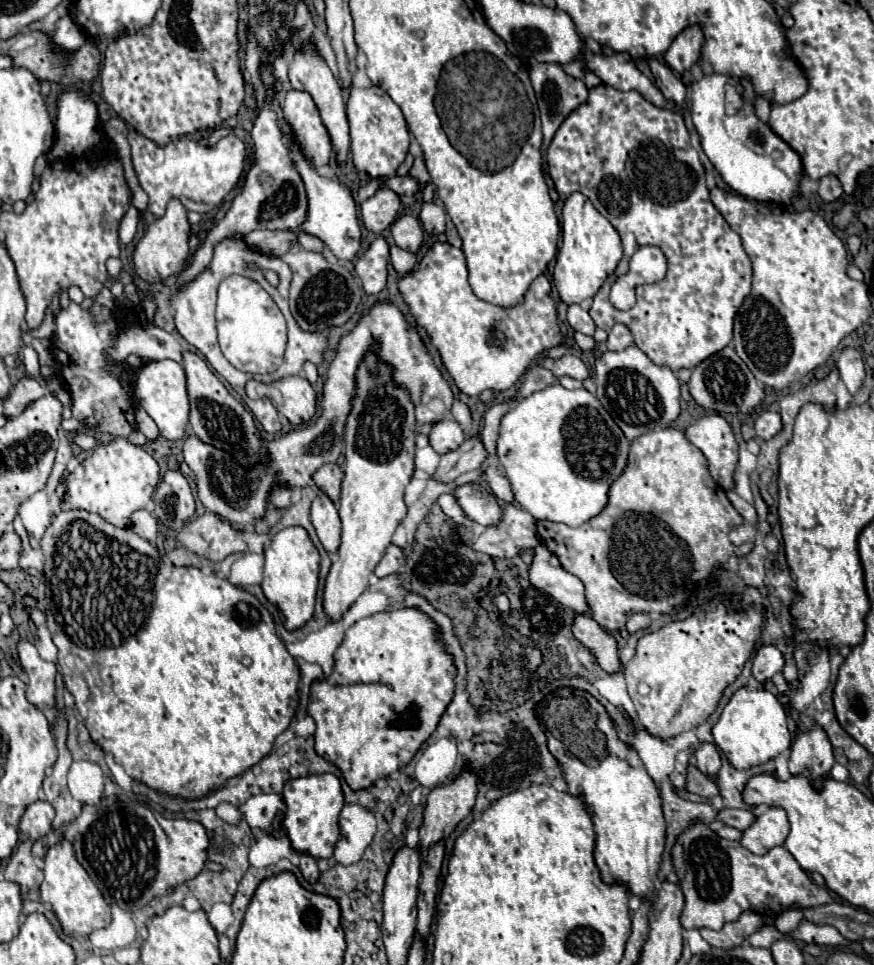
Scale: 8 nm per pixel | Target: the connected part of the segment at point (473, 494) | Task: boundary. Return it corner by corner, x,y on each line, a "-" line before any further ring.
470,483
470,485
458,485
454,489
454,497
460,505
460,509
470,517
472,521
488,527
500,521
500,505
496,497
490,493
486,483

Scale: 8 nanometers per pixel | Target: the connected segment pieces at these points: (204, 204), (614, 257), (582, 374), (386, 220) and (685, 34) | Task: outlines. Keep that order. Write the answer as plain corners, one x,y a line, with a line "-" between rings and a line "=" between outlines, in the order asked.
134,129
128,131
128,143
132,151
132,165
142,189
148,193
148,211
154,217
162,217
170,199
180,199
190,211
208,213
220,207
222,199
236,187
242,169
246,149
236,135
222,137
214,147
204,147
200,137
180,137
168,147
158,147
=
572,193
562,207
562,247
556,255
552,282
556,285
560,299
570,303
582,303
592,299
604,281
614,273
622,259
622,243
612,223
602,217
582,193
=
572,353
560,357
560,359
546,359
544,367
550,369
556,377
574,377
578,381
584,381
588,377
588,367
584,365
584,361
=
378,189
360,205
360,219
372,233
380,233
392,225
400,209
400,197
392,189
=
688,25
670,49
664,53
664,61
676,71
676,73
686,73
698,59
700,59
700,49
704,43
704,33
700,25

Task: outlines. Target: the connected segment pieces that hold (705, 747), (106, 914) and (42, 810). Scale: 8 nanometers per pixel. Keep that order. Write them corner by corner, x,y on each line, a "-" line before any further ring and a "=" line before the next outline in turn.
698,743
696,751
694,751
694,759
696,759
696,767
710,777
716,777
720,771
720,753
716,749
714,743
=
62,839
60,843
48,849
42,871
44,871
44,881
40,885
42,901
52,903
54,913
58,915
64,933
72,937
80,937
80,935
90,935
92,931
110,925
110,919
112,919
110,905
104,901
100,889
96,889
96,883
88,877
80,861
76,861
76,853
68,839
=
36,801
26,809
20,821
20,831
28,835
32,841
42,839
52,831
52,819
54,819
52,805
48,801

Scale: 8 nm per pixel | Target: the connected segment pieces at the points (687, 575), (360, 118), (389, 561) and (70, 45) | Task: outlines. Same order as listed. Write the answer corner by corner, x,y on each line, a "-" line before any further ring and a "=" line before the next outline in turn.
658,429
632,441
628,465
612,483
612,489
608,491
608,505
602,513
580,527
568,527
552,521
538,521
536,527
540,541
560,559
562,567
584,583
586,599
598,625
608,631
620,631
626,627
630,611
674,613
688,601
692,585
706,583
712,571
718,565
728,563
732,555
750,553
752,543
736,547
728,541
730,529
738,523
742,523
740,513
732,507
724,489
720,489
720,485
716,485
710,477
706,457
700,449
688,443
682,431
=
376,85
368,89
352,87
348,97
348,121
352,139
352,159
356,169
368,173
372,179
394,177
396,169
406,159
410,147
410,133
400,107
388,97
388,93
384,93
=
390,545
386,549
386,555
382,557
382,561
378,563
378,567
376,567
374,573
376,573
376,577
388,577
392,573
398,573
402,565
404,565
404,553
402,553
402,549
398,545
=
60,17
54,23
54,31
50,33
52,43
56,49
64,53
76,53
86,43
86,35
80,31
80,27
72,21
72,17

